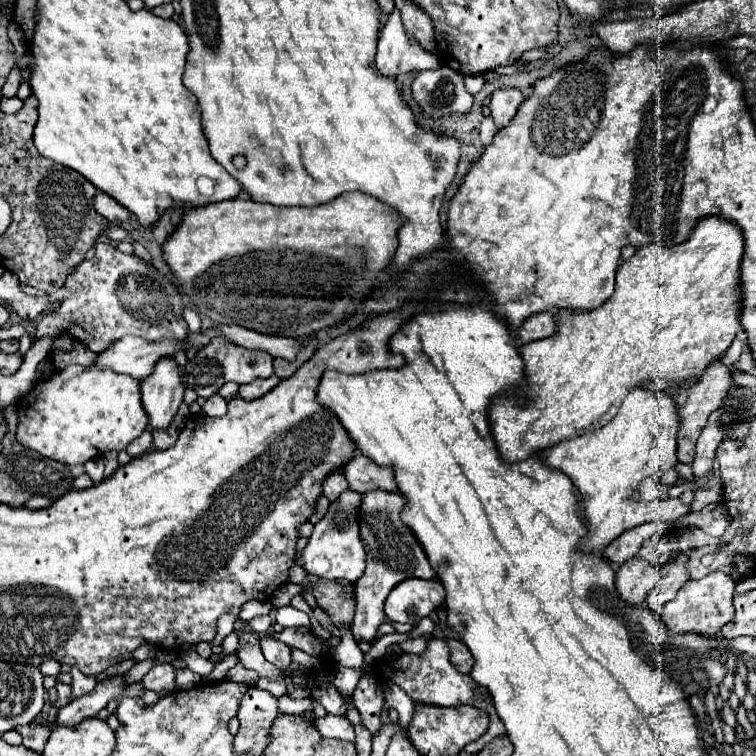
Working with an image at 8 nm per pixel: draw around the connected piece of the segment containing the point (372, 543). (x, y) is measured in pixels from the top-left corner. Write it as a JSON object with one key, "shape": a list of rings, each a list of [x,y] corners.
{"shape":[[[381,488],[361,494],[361,524],[359,536],[367,552],[367,570],[355,582],[355,620],[353,620],[353,634],[367,642],[375,640],[379,626],[385,622],[383,602],[399,582],[407,578],[421,578],[421,580],[437,580],[435,568],[429,564],[425,550],[421,548],[419,540],[415,540],[409,526],[401,520],[401,508],[405,506],[405,498],[397,492],[385,492]]]}

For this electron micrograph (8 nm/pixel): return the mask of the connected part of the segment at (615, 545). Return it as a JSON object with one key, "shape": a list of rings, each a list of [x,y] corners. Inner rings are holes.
{"shape":[[[647,522],[641,526],[635,526],[631,530],[627,530],[625,534],[621,534],[617,540],[613,540],[605,550],[603,550],[603,558],[609,560],[611,564],[621,566],[625,560],[637,556],[641,544],[651,538],[653,534],[659,534],[661,530],[667,530],[665,524],[661,522]]]}

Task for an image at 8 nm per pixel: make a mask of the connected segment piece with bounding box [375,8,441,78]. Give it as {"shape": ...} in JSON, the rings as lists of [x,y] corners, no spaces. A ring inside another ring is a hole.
{"shape":[[[397,8],[389,14],[387,24],[379,34],[375,66],[383,76],[401,76],[417,70],[437,70],[441,62],[435,54],[425,52],[419,44],[411,42],[403,30]]]}

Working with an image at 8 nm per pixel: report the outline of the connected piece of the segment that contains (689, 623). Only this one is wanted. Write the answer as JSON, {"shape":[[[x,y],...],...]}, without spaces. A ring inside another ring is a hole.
{"shape":[[[713,572],[701,580],[689,580],[665,606],[661,622],[665,624],[669,634],[701,634],[701,636],[717,636],[719,630],[733,618],[733,596],[735,596],[735,582],[725,572]]]}

